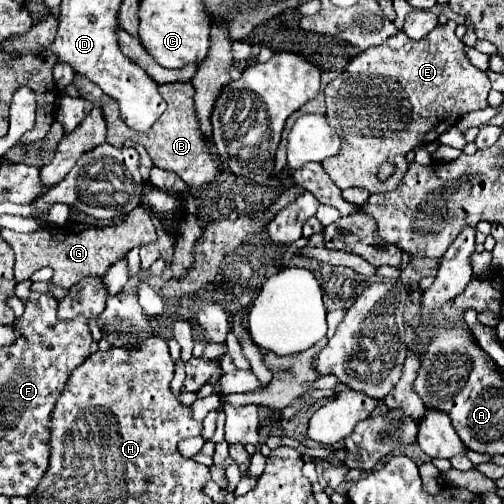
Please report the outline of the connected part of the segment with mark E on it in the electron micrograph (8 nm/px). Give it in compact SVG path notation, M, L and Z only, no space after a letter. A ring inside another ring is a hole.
M455 21L437 25L427 37L419 41L413 41L403 31L399 31L383 45L359 51L359 55L351 59L347 69L339 71L339 77L331 81L329 89L325 89L327 119L341 139L341 149L335 157L325 159L321 165L339 189L361 187L369 193L391 191L393 187L397 187L401 175L405 173L405 167L409 165L405 161L405 155L409 151L439 139L439 135L445 133L453 123L457 123L461 115L487 107L491 81L485 71L471 65L465 57L463 43L455 35L455 25ZM383 163L393 163L395 167L393 175L387 181L379 181L379 167Z

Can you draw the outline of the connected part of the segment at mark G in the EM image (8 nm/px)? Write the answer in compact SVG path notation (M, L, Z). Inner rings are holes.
M139 205L123 219L123 223L103 227L103 229L93 227L81 233L73 233L61 227L45 225L33 233L15 233L11 229L1 229L1 237L15 251L15 281L29 279L41 267L51 267L57 277L57 283L53 285L61 289L69 289L85 275L105 275L107 267L113 265L117 259L125 257L135 243L147 245L155 241L155 227L149 211Z

